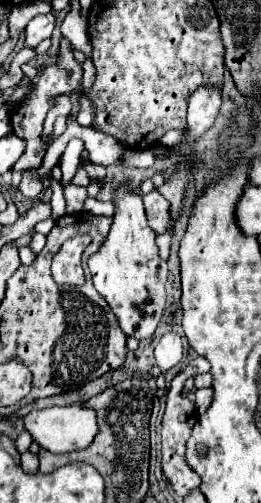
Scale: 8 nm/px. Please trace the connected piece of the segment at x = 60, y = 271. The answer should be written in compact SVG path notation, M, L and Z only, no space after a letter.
M75 236L63 244L63 248L55 254L51 274L57 284L81 286L85 282L81 268L81 254L89 244L89 236Z

